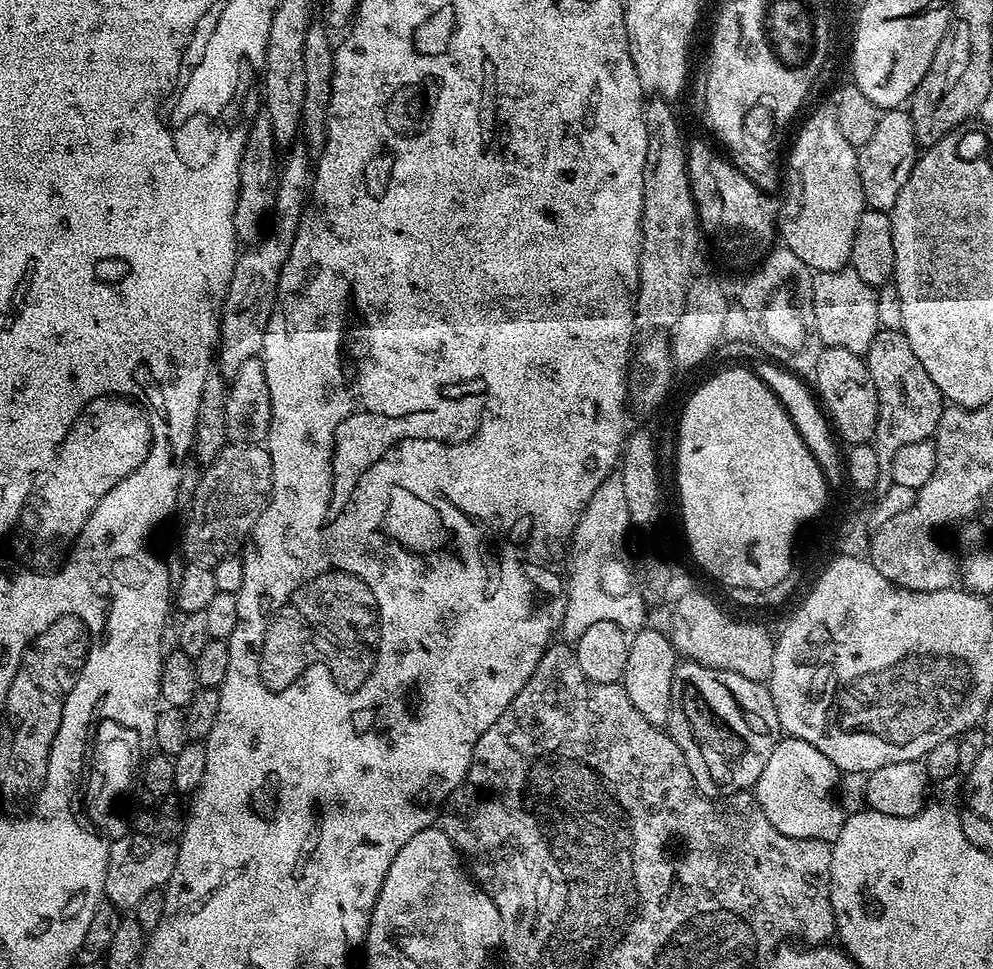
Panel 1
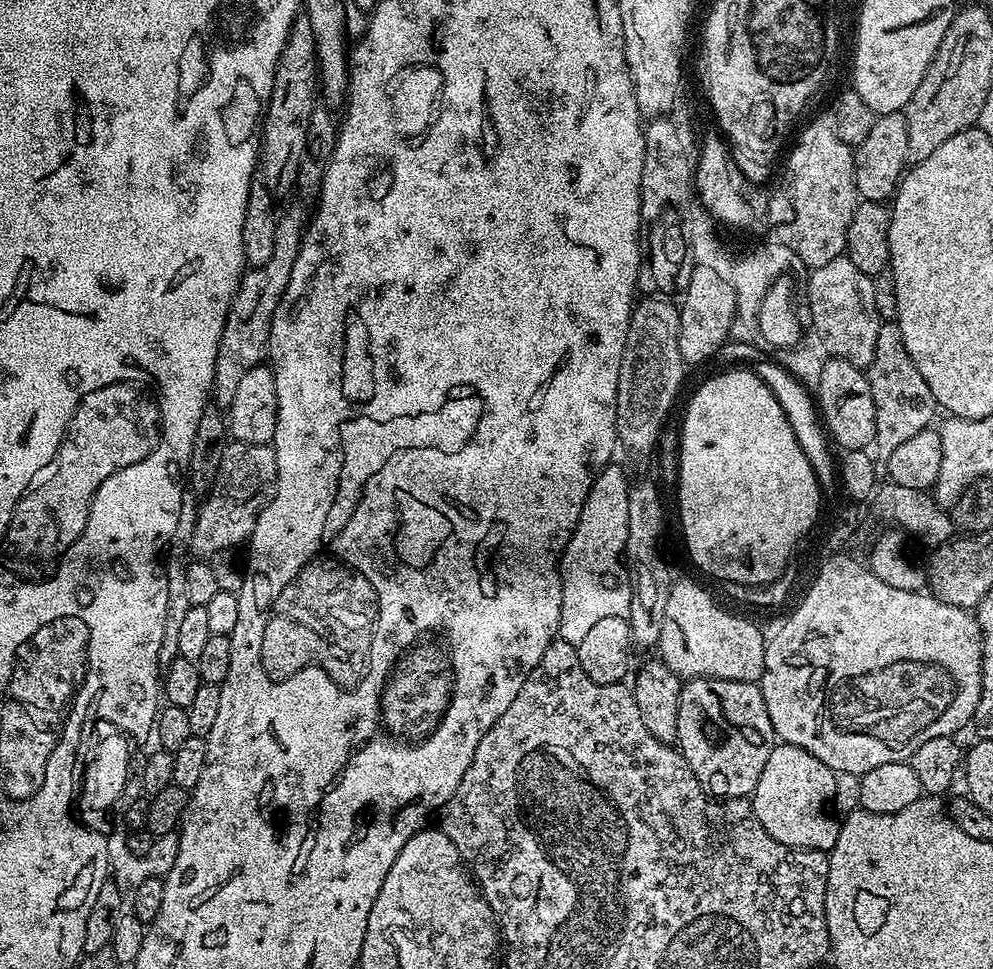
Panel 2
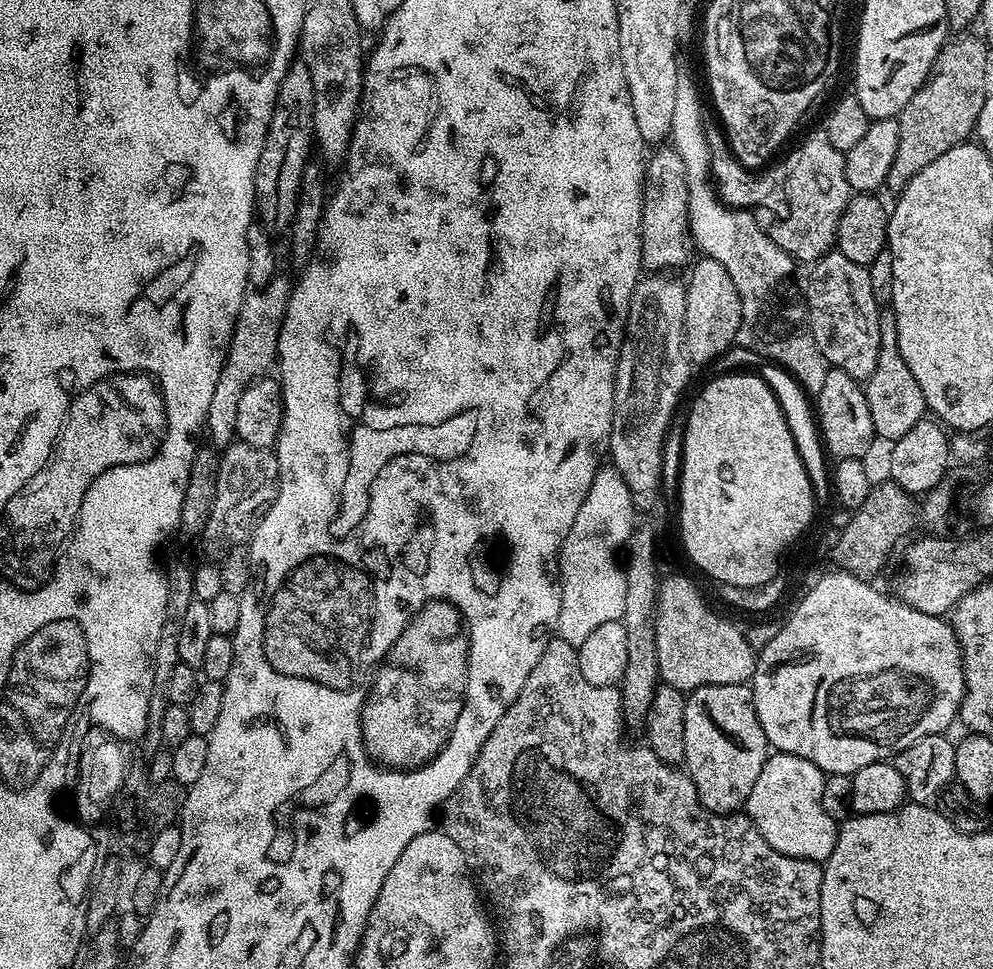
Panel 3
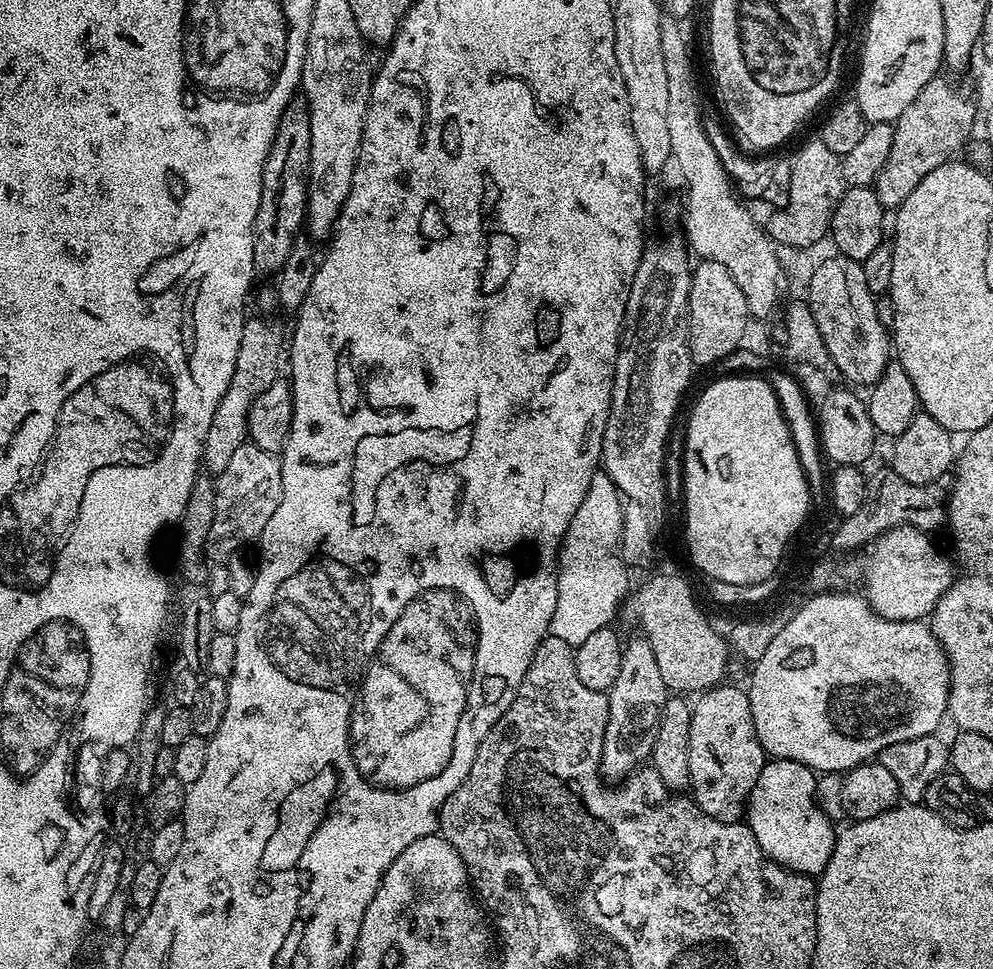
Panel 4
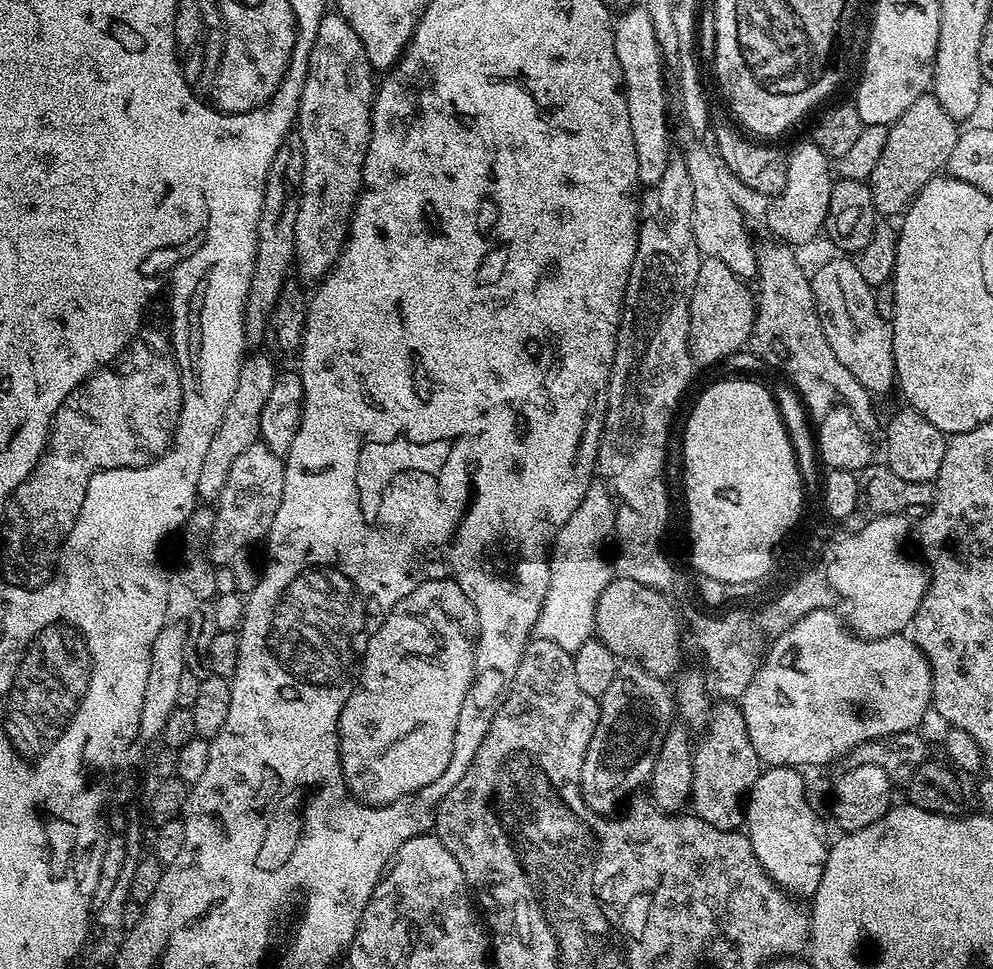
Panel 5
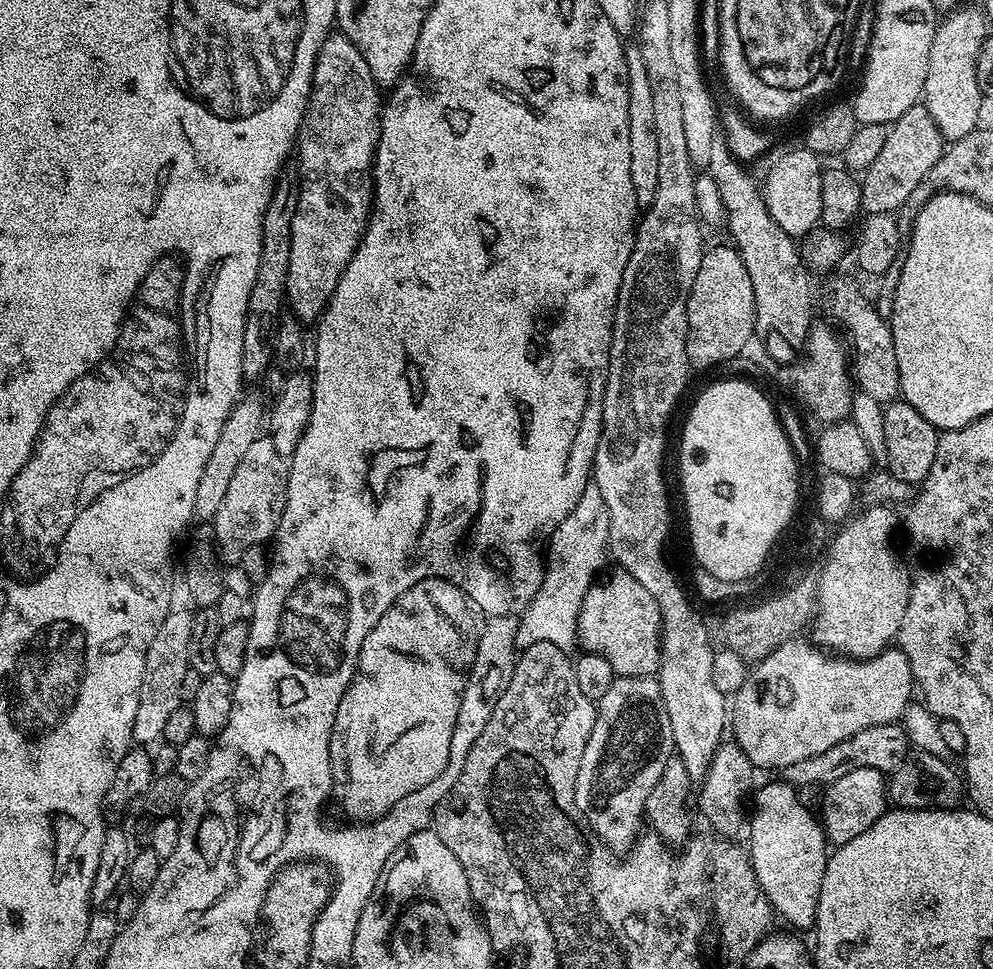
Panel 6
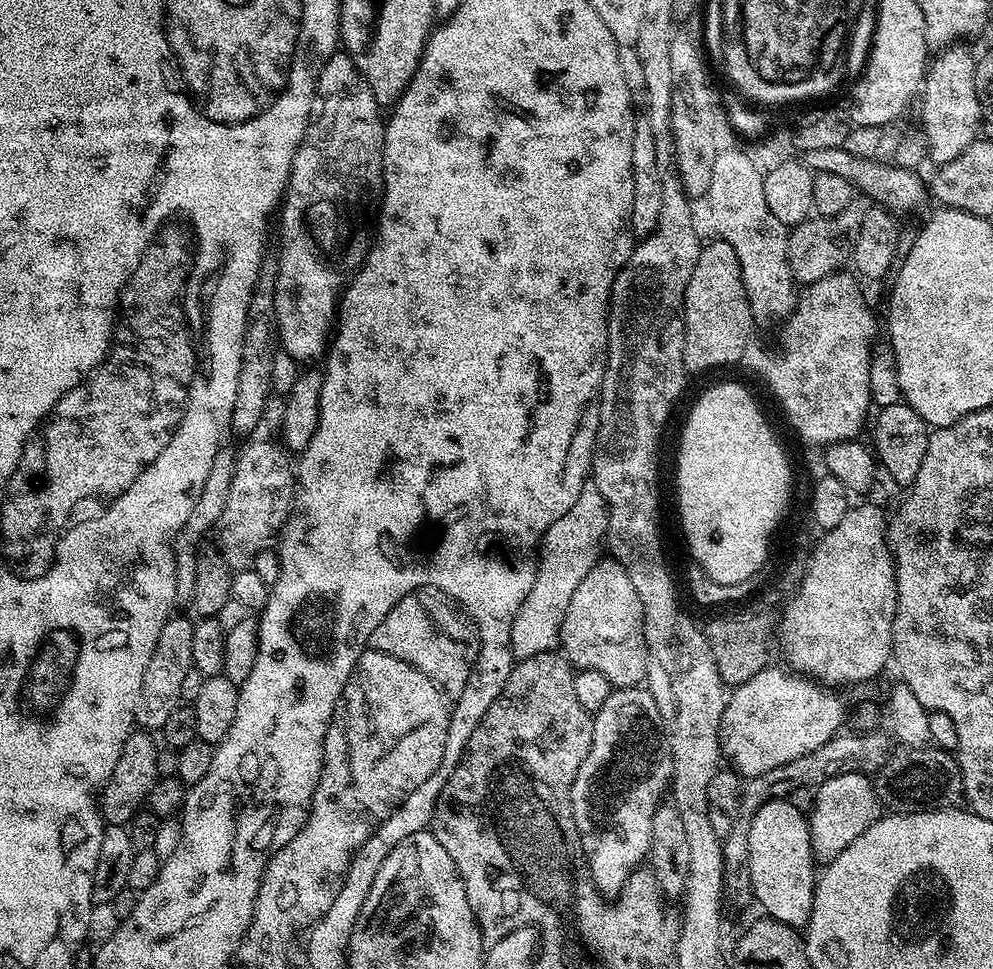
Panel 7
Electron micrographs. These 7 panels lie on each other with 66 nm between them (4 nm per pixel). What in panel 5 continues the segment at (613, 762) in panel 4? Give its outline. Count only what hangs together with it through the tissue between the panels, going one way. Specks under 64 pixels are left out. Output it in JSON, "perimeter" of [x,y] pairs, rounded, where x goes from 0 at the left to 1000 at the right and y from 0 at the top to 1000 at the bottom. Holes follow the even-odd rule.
{"perimeter":[[[628,683],[610,716],[602,719],[604,740],[590,774],[584,804],[588,826],[600,838],[619,839],[633,822],[648,814],[648,809],[650,812],[656,806],[663,776],[679,746],[679,718],[674,707],[672,710],[669,706],[672,705],[648,685]]]}

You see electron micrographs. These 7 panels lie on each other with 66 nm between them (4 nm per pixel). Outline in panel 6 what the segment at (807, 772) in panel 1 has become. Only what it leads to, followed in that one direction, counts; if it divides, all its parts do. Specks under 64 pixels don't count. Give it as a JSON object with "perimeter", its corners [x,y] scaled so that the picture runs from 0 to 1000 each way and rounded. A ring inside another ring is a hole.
{"perimeter":[[[782,807],[782,809],[769,809],[765,814],[762,812],[759,817],[759,830],[761,826],[761,839],[756,839],[755,849],[752,851],[753,854],[753,867],[757,870],[757,875],[755,874],[755,882],[757,884],[757,893],[759,894],[759,902],[761,903],[761,909],[765,917],[771,923],[771,927],[777,933],[778,942],[782,946],[785,945],[794,954],[799,954],[802,958],[814,958],[817,959],[822,951],[822,940],[824,939],[824,923],[828,918],[828,906],[832,902],[832,894],[834,893],[834,885],[836,882],[836,868],[830,861],[830,854],[825,845],[822,846],[818,841],[820,841],[819,835],[815,833],[810,826],[806,827],[807,818],[803,816],[799,810],[792,809],[789,807]]]}

